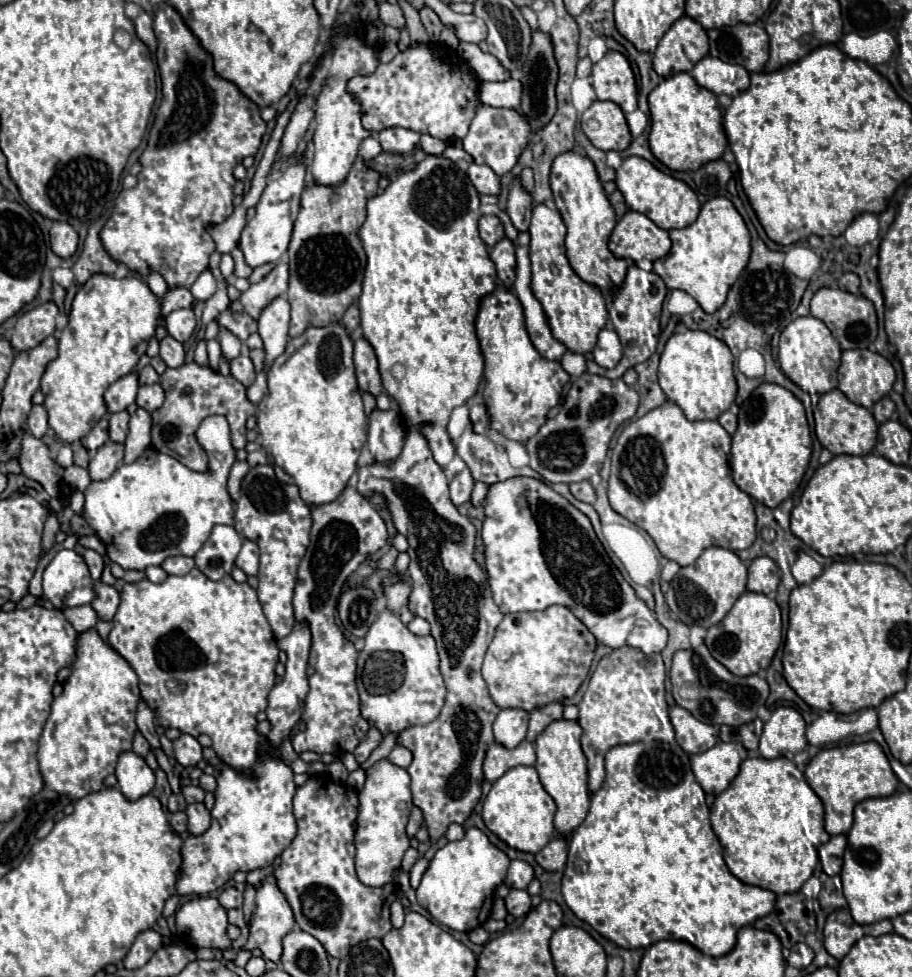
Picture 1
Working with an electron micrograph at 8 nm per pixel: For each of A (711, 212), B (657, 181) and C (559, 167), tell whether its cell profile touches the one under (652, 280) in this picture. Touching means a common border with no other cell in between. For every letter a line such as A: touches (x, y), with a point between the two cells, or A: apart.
A: touches (662, 280)
B: apart
C: touches (621, 280)

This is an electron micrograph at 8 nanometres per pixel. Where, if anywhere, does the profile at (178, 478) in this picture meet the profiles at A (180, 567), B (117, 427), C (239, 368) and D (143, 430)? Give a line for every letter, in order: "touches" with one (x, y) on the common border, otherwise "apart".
A: touches (176, 555)
B: apart
C: apart
D: touches (138, 456)

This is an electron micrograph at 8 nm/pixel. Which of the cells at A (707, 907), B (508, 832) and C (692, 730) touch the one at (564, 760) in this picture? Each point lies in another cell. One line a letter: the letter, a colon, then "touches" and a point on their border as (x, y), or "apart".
A: touches (585, 817)
B: touches (550, 797)
C: apart

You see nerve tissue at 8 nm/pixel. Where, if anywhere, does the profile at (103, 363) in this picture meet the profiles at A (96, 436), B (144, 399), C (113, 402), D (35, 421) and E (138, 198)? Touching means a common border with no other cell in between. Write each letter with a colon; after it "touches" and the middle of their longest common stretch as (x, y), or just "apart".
A: touches (93, 427)
B: apart
C: touches (108, 387)
D: touches (47, 415)
E: touches (138, 276)

